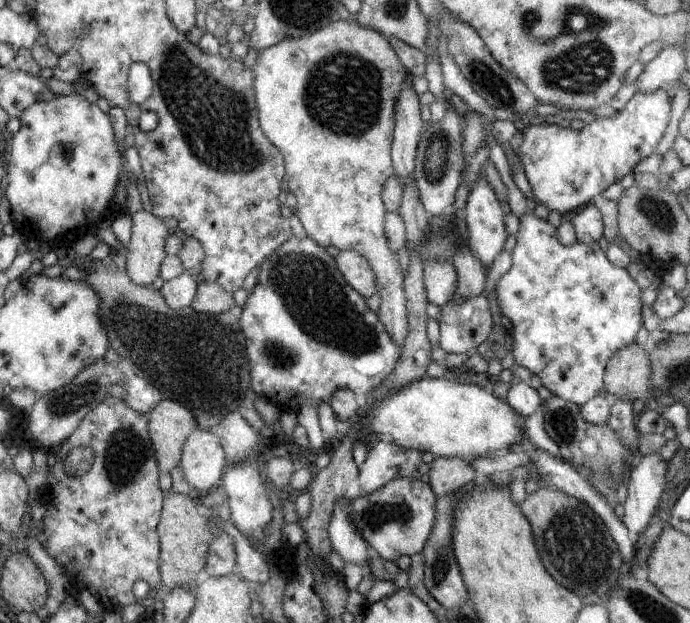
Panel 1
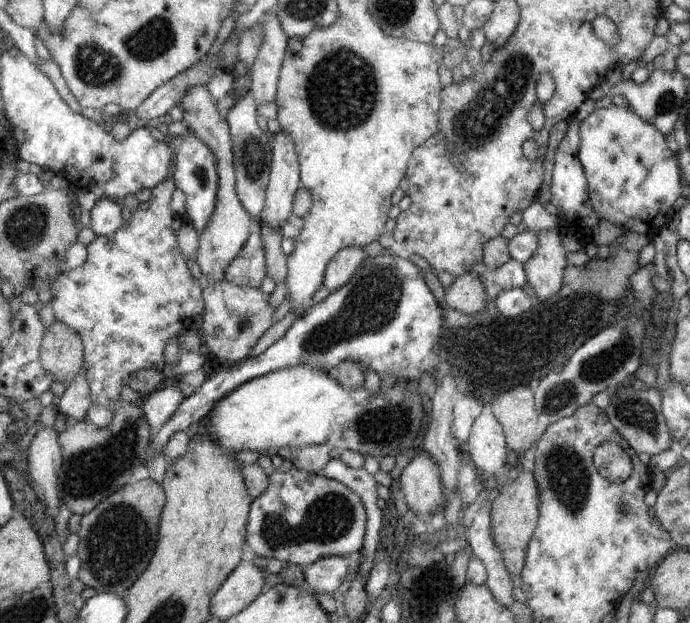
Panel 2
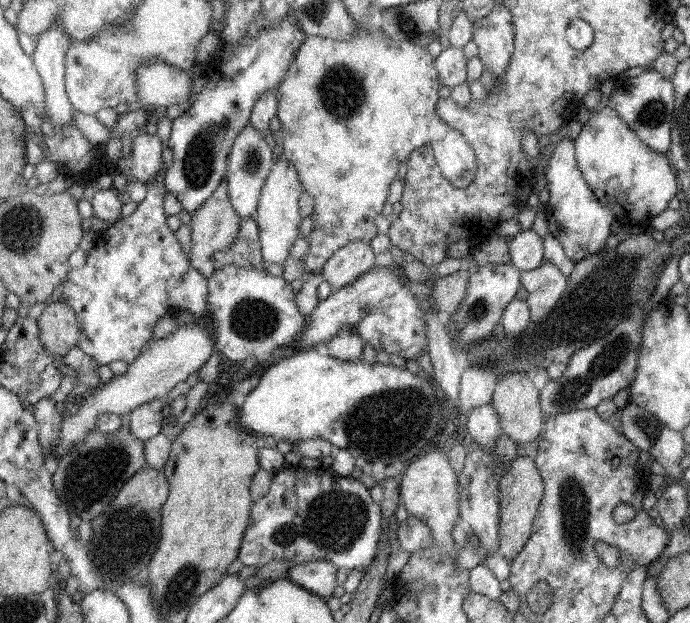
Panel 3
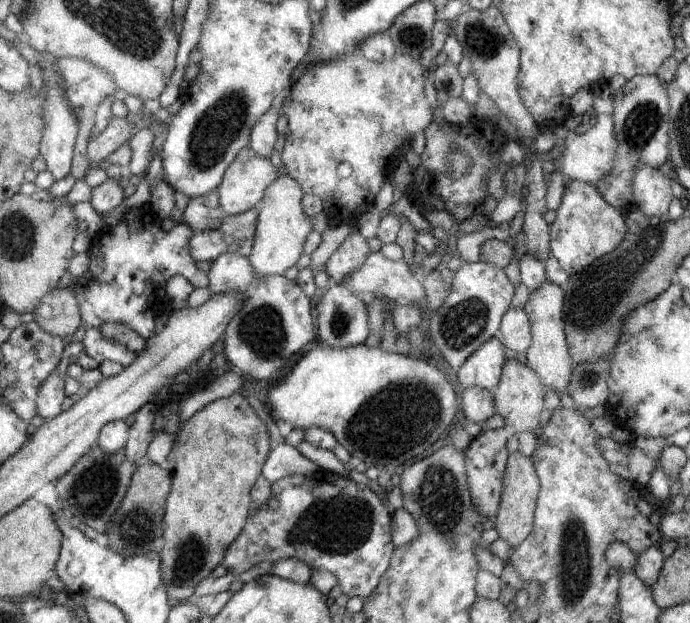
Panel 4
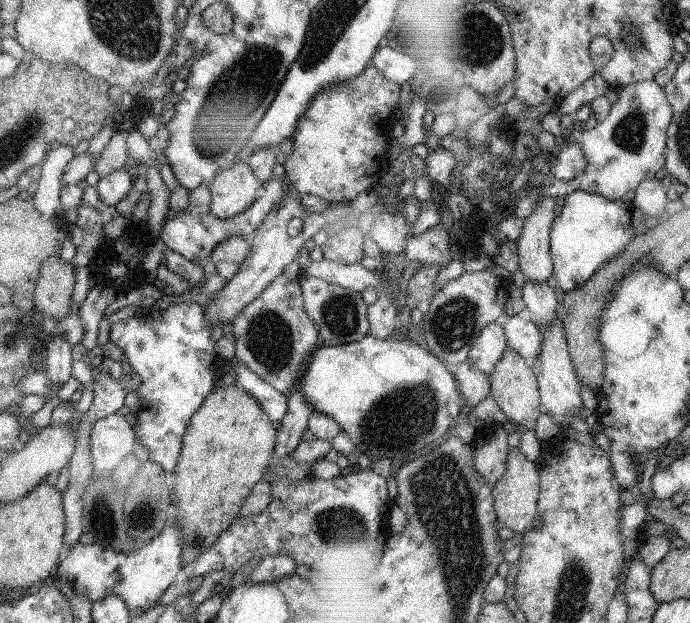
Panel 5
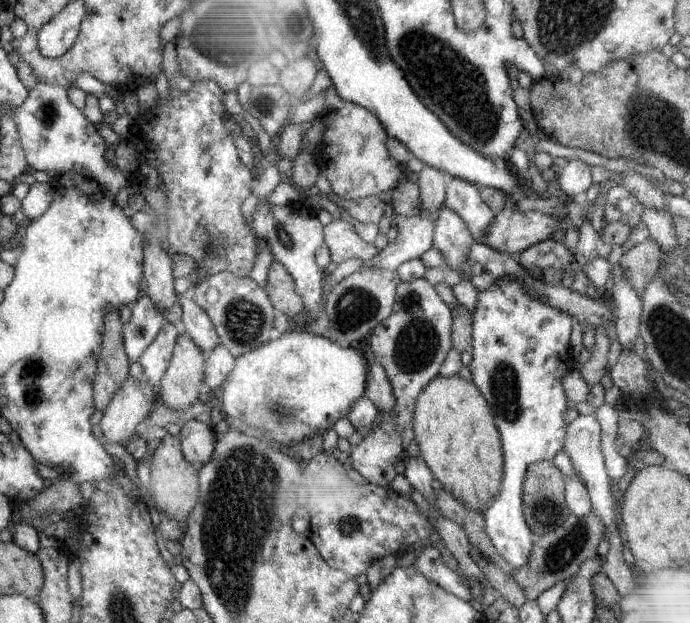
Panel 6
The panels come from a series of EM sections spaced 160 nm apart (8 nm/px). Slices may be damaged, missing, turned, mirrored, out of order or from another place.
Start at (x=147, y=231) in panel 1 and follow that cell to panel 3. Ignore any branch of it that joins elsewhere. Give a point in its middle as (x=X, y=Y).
(x=544, y=286)

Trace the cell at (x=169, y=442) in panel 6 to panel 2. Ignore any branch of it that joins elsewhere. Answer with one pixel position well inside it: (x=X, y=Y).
(x=514, y=515)

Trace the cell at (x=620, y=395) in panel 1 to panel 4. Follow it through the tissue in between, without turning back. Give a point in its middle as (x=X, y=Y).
(x=60, y=314)

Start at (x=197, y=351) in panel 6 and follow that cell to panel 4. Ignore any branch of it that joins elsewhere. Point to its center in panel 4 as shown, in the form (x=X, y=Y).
(x=518, y=396)

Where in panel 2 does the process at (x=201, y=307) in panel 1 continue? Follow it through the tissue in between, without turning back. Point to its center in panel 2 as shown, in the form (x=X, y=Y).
(x=466, y=293)

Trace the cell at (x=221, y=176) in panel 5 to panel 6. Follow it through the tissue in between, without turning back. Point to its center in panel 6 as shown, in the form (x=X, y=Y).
(x=461, y=197)

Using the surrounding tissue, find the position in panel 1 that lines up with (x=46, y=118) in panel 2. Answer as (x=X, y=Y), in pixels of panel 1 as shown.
(x=643, y=118)

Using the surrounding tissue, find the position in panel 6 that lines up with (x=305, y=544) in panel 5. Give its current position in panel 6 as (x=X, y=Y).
(x=384, y=544)

